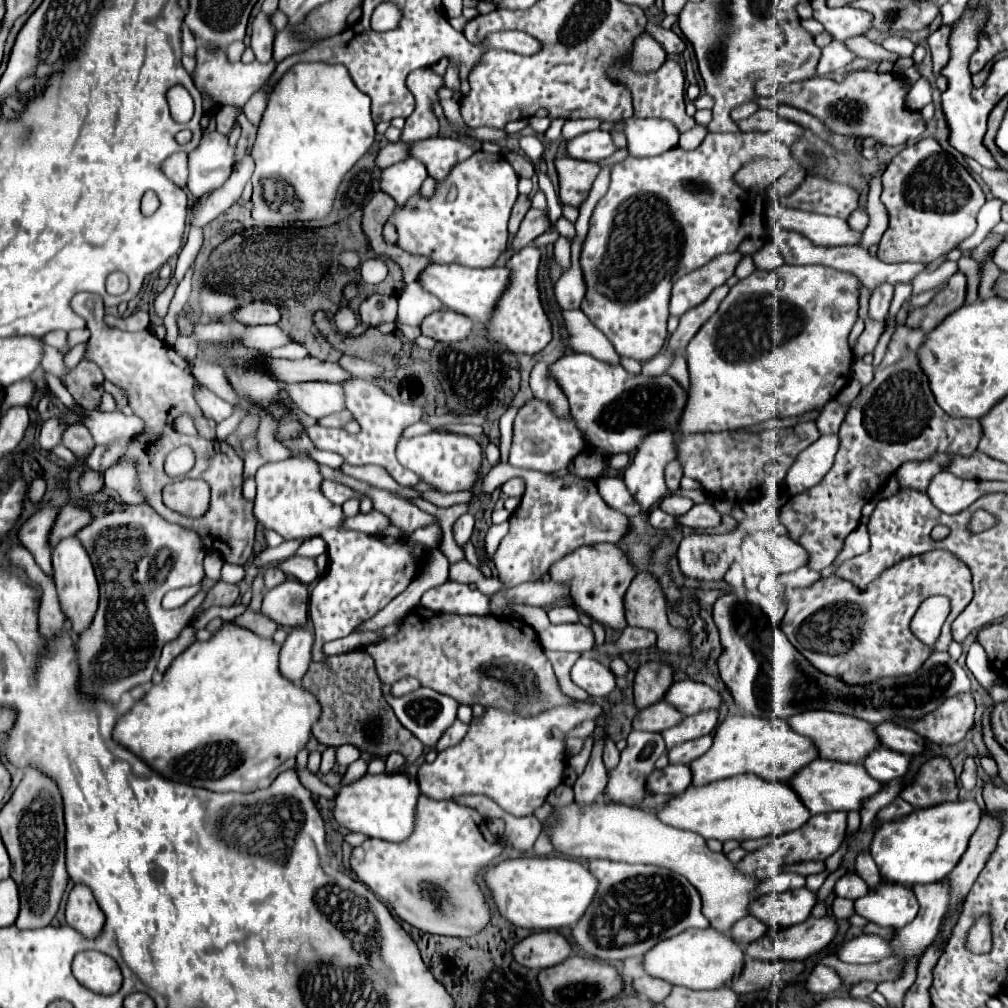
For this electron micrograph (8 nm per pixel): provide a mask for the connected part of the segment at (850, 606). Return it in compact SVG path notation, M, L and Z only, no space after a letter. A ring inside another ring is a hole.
M927 552L923 556L913 556L913 558L907 558L907 560L895 564L893 568L883 572L879 576L879 580L871 582L865 590L859 590L849 580L831 574L829 578L817 580L813 586L787 590L785 596L787 596L787 614L783 618L781 630L787 634L791 644L819 672L835 676L849 686L857 686L857 684L875 682L885 676L913 674L922 667L931 652L947 651L949 642L952 641L951 622L959 616L961 608L965 608L971 602L973 584L971 584L971 572L955 556L951 556L949 552ZM933 594L943 594L951 600L951 614L945 620L937 642L929 648L911 634L909 622L911 622L915 610L919 608L919 604Z

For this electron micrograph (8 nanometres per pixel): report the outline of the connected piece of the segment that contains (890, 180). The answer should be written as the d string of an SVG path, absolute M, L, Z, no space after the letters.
M925 138L913 146L907 146L889 162L889 166L883 174L881 202L885 204L887 214L889 214L889 228L885 230L885 234L879 242L877 258L887 264L893 264L893 262L927 264L927 262L941 258L949 250L953 250L959 242L963 242L965 238L969 238L975 232L975 228L977 228L975 216L981 210L981 206L985 204L985 194L979 188L979 184L973 180L973 176L951 154L947 154L937 144L937 140Z

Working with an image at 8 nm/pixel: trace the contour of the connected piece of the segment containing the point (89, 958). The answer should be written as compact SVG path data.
M99 952L77 954L73 960L73 976L97 994L115 994L123 984L117 962Z

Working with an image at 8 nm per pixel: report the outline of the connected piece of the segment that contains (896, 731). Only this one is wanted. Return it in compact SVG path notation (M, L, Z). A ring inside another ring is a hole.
M883 722L875 730L881 738L881 744L895 752L901 752L907 756L921 756L925 752L925 740L919 734L911 732L909 728L897 726L893 722Z

